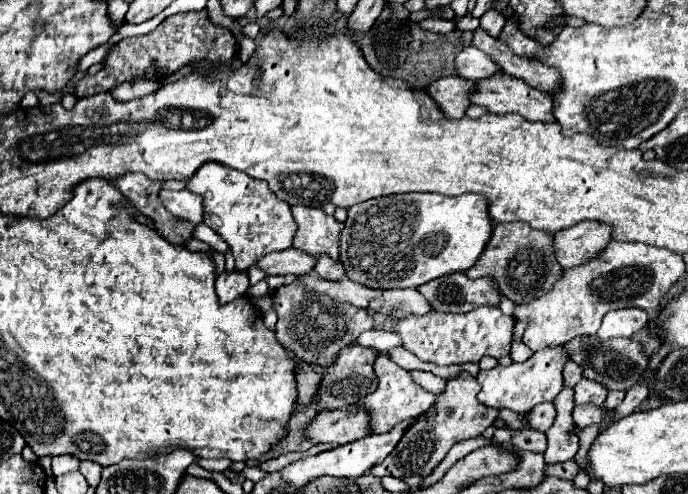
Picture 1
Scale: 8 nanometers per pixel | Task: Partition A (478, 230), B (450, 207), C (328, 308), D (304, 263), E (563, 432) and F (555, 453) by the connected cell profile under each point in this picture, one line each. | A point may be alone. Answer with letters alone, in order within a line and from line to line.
A B
C
D
E F

